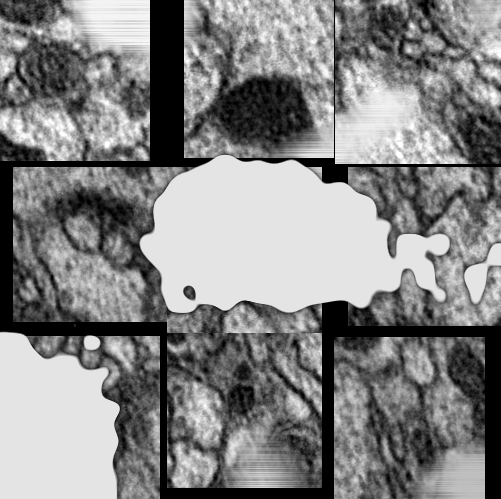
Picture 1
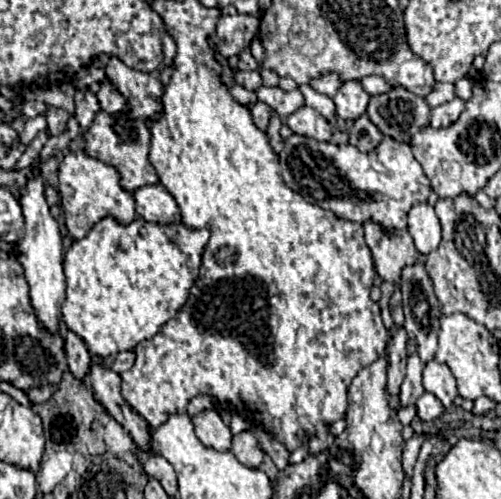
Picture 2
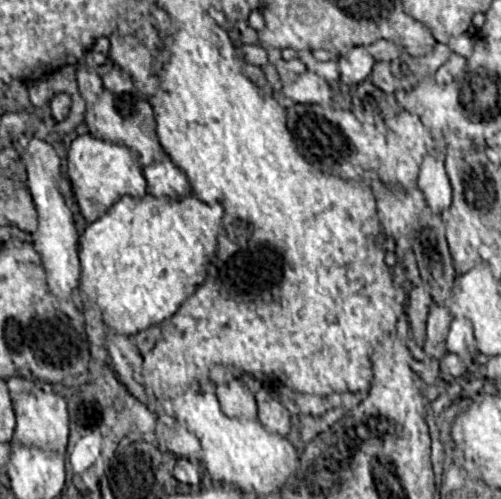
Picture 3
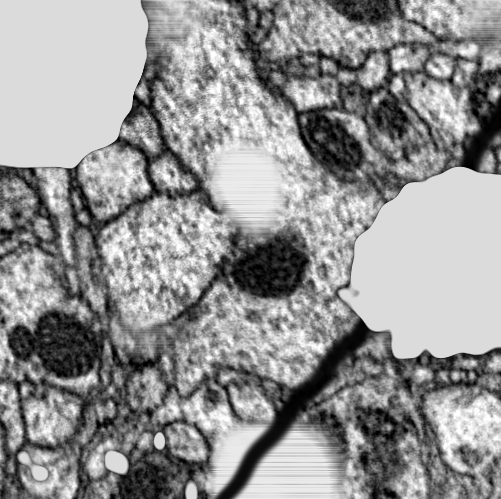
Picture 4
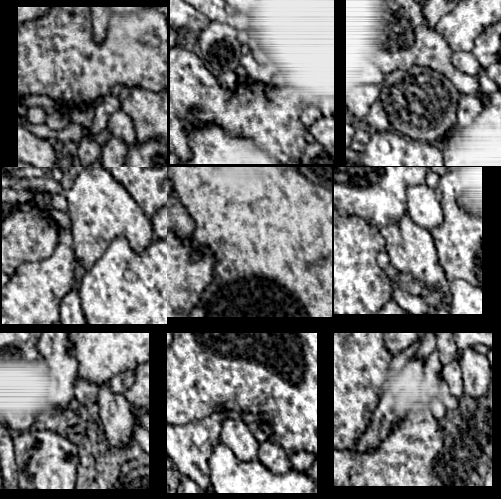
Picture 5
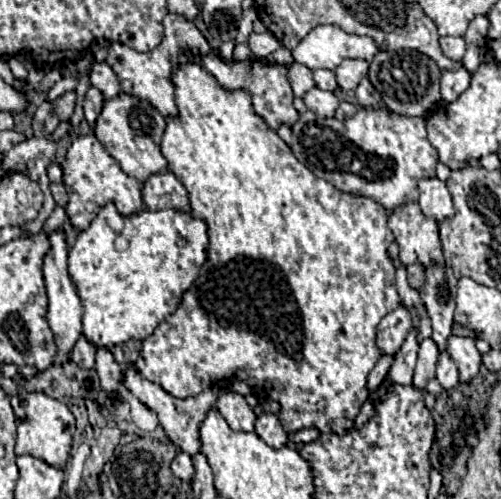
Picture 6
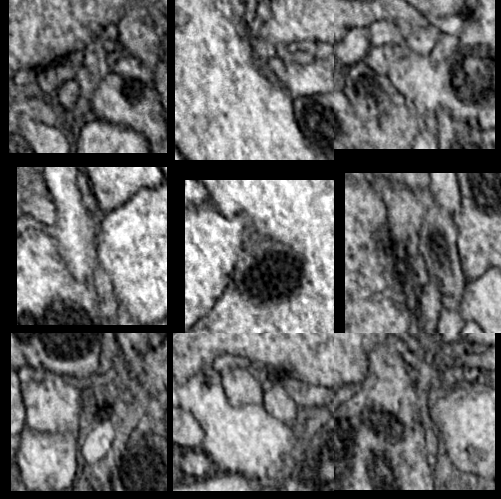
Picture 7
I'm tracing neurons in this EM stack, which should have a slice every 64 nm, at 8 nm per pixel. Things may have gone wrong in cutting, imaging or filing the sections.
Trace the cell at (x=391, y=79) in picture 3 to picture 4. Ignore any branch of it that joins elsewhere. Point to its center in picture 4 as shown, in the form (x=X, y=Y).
(x=397, y=84)

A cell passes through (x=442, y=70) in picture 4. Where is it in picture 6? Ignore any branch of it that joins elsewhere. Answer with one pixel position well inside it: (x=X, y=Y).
(x=455, y=47)

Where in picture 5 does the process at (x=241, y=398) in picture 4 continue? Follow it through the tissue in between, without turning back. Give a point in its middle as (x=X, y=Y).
(x=236, y=434)

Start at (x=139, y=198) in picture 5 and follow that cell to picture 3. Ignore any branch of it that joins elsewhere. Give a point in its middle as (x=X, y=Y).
(x=128, y=120)

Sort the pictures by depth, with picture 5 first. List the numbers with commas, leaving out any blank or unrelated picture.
5, 6, 1, 2, 3, 7, 4

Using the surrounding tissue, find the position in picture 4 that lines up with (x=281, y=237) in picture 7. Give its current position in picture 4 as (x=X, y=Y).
(x=276, y=233)

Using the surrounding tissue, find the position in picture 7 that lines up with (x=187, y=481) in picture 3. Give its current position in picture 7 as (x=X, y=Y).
(x=192, y=472)

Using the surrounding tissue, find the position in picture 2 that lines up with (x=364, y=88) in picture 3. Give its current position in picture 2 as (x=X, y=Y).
(x=360, y=123)

